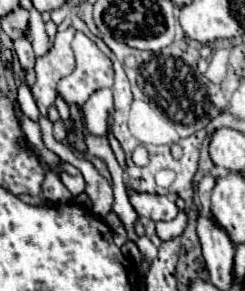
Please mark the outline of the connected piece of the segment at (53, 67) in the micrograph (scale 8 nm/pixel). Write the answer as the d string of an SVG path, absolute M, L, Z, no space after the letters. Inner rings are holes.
M72 26L64 32L58 32L54 40L54 48L46 56L36 58L36 66L34 66L36 82L32 86L32 96L42 116L47 116L48 108L56 100L58 80L74 70L74 54L70 48L74 34L76 30Z

